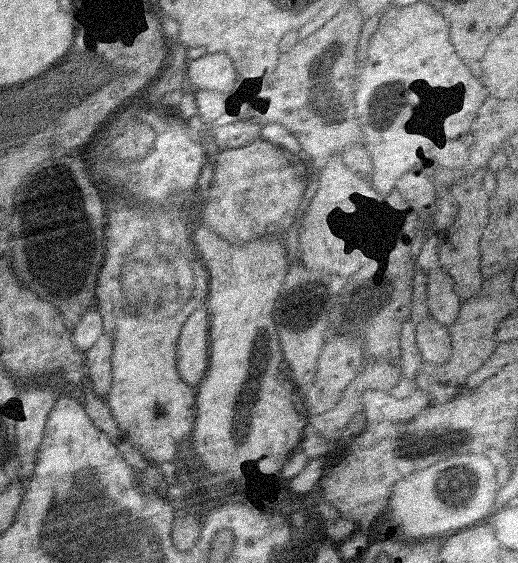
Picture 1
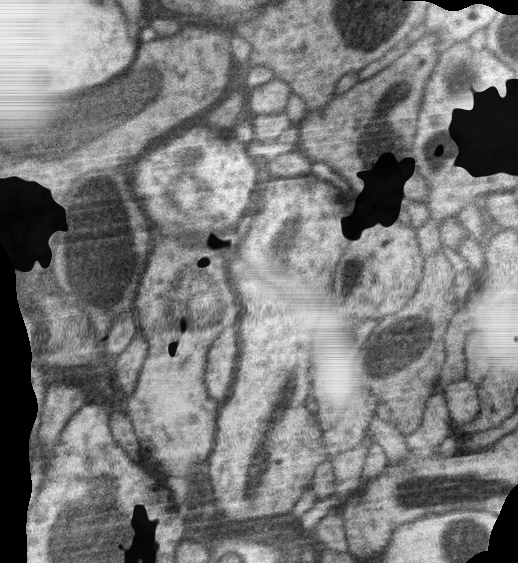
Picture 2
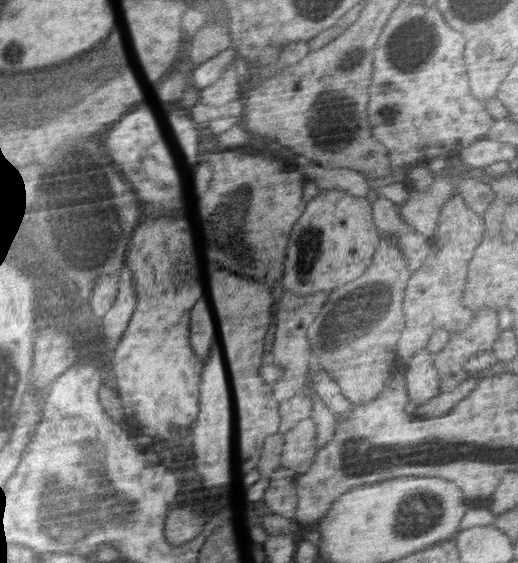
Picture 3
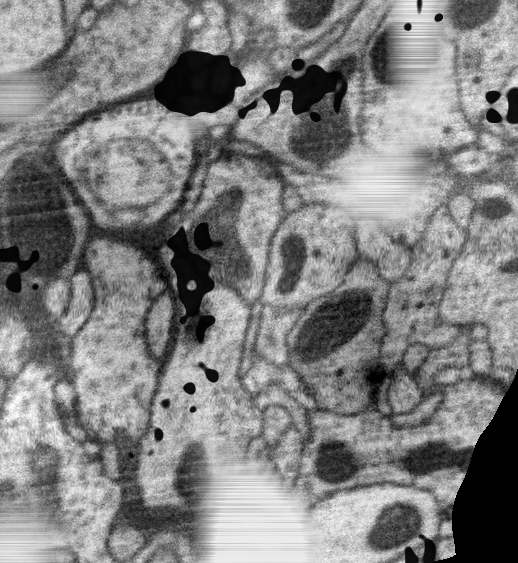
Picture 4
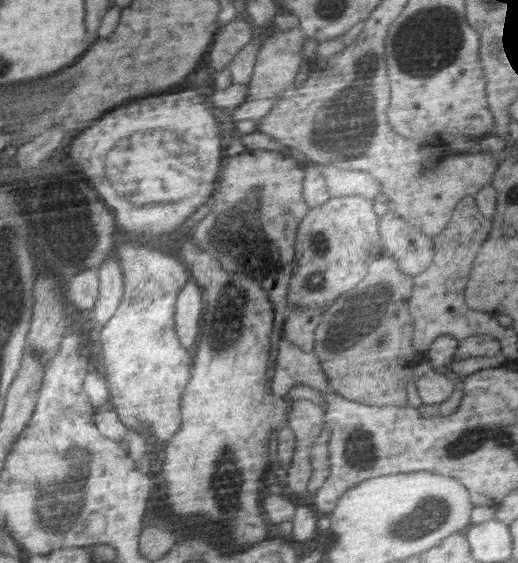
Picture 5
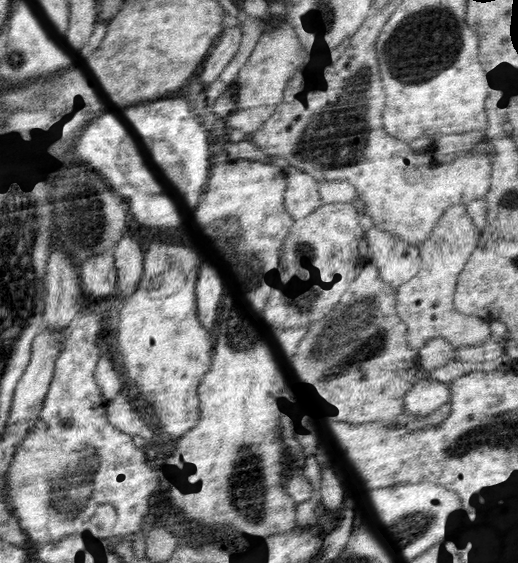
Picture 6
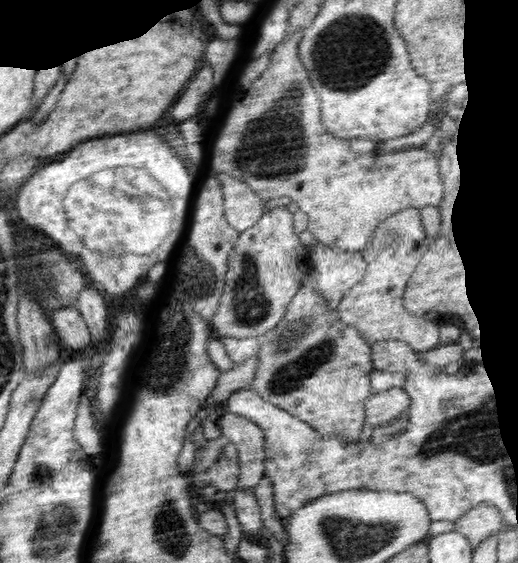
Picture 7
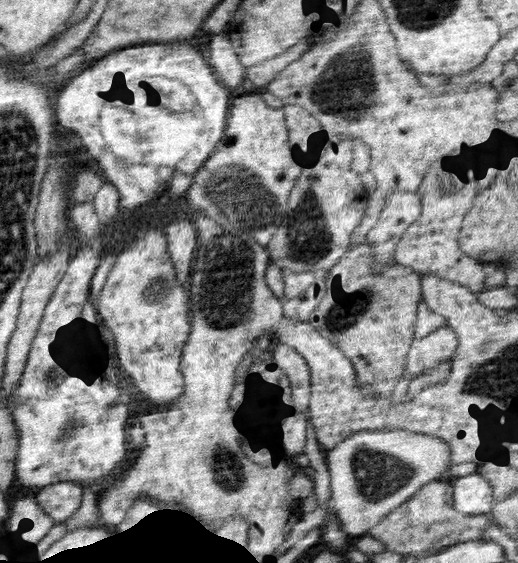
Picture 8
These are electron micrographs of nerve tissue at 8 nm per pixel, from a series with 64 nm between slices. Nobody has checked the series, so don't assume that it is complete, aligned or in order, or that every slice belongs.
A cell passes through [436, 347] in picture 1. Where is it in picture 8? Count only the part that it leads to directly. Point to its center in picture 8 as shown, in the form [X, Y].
[439, 347]

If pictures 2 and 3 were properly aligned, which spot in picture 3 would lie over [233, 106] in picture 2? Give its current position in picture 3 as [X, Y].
[176, 79]

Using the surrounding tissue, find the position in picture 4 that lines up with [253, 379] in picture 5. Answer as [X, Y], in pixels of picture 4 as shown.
[222, 386]

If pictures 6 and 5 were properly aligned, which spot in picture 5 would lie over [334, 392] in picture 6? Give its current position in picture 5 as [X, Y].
[352, 380]

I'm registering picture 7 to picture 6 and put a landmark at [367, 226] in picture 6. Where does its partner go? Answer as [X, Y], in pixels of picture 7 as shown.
[312, 233]

